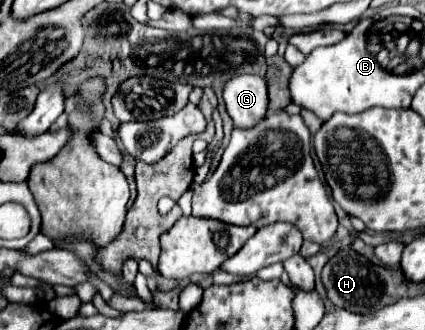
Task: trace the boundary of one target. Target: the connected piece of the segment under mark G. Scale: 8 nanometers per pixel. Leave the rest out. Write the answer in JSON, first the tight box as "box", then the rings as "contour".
{"box":[224,77,268,129],"contour":[[[232,77],[232,81],[228,81],[224,87],[224,101],[234,127],[252,129],[266,117],[268,111],[268,89],[264,77]]]}

